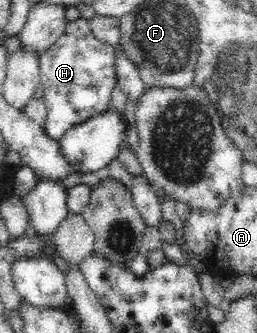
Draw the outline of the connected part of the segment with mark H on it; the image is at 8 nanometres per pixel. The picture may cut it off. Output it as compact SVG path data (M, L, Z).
M88 19L69 21L65 32L40 56L39 62L40 83L48 110L43 128L50 140L59 141L71 127L112 108L111 95L118 83L115 47L102 43L92 33Z

